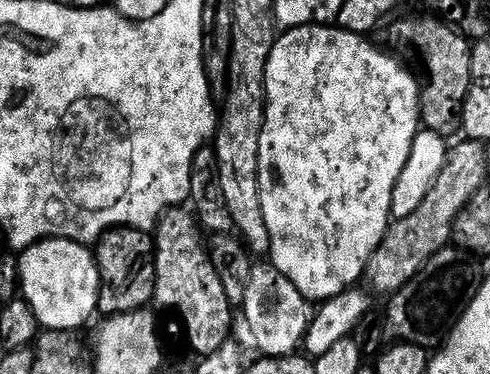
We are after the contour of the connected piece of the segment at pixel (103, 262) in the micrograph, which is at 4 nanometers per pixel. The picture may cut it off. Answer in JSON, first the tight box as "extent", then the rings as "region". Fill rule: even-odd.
{"extent":[94,226,156,317],"region":[[[127,226],[108,229],[98,238],[94,255],[100,275],[96,307],[104,312],[105,317],[138,312],[153,303],[156,295],[156,253],[149,233]]]}

